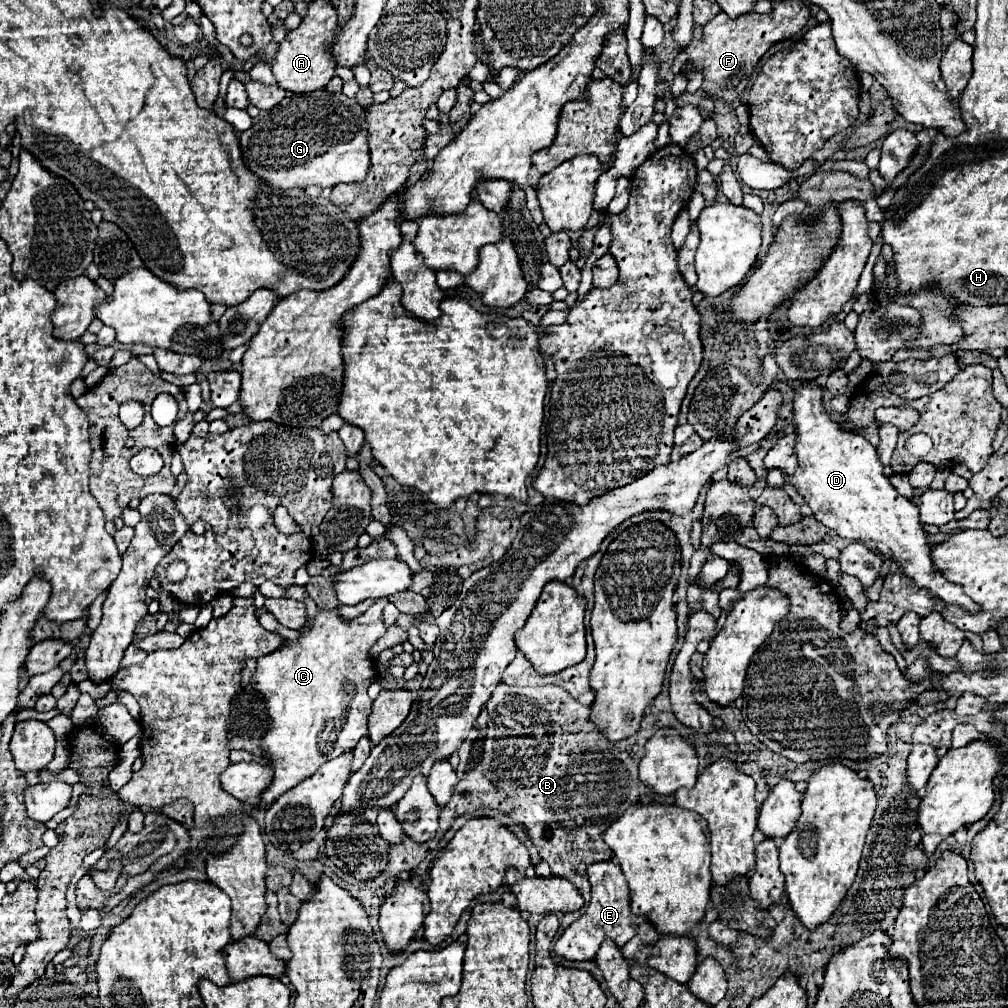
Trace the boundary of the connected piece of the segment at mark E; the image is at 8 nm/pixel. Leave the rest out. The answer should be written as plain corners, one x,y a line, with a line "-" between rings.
614,860
594,862
592,866
588,866
588,878
592,884
592,900
588,904
588,910
576,922
572,922
562,932
562,936
556,940
554,952
558,956
572,960
572,962
574,960
590,960
596,956
596,952
606,936
612,938
618,946
622,946
636,934
642,934
646,938
646,944
654,944
660,938
660,934
656,932
656,928
652,926
652,922
648,918
632,914
628,884
624,880
620,866

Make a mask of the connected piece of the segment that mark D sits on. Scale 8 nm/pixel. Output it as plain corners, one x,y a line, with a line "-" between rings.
806,384
796,388
794,396
794,424
798,432
796,456
798,470
790,476
790,484
804,496
812,508
814,518
834,530
838,536
862,542
874,552
894,560
902,572
914,580
916,586
926,588
932,596
938,596
946,604
966,608
970,614
980,612
980,604
964,594
960,584
944,578
936,568
930,552
928,532
924,530
918,514
918,506
900,496
882,472
882,462
876,456
876,448
860,434
842,430
828,418
822,406
822,388
818,384

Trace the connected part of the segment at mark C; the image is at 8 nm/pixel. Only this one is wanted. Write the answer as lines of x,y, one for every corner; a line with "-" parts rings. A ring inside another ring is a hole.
378,598
362,616
348,620
342,618
338,608
318,608
314,618
308,618
306,624
300,628
298,640
286,640
278,650
262,656
258,660
256,674
252,678
252,686
264,694
266,710
272,718
270,730
262,738
264,756
274,766
274,780
264,790
260,806
270,806
278,796
286,790
294,788
308,776
312,776
320,764
340,756
348,748
354,748
358,740
368,732
368,716
372,710
372,700
368,698
366,690
376,680
376,670
372,658
368,656
370,646
386,632
382,620
382,608
386,606
388,598

